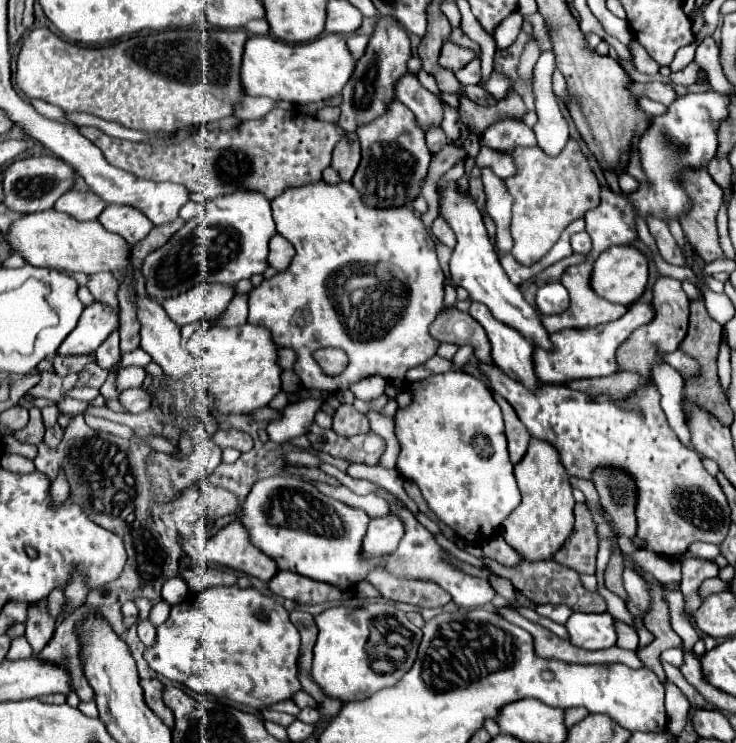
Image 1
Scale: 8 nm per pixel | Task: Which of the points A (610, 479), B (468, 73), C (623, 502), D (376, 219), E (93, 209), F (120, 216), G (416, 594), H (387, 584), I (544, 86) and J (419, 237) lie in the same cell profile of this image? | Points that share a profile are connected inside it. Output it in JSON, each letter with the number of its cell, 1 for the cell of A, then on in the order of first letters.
{"A":1,"B":2,"C":1,"D":3,"E":4,"F":5,"G":6,"H":6,"I":7,"J":3}

